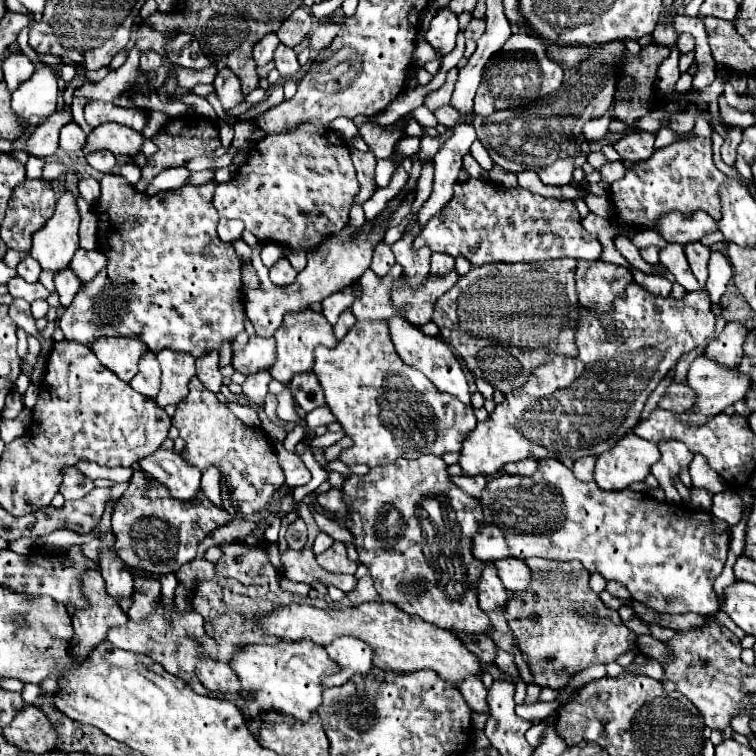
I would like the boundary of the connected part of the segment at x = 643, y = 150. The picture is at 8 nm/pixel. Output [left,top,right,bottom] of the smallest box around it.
[614,132,656,160]

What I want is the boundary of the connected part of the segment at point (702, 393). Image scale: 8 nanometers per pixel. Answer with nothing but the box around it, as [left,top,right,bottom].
[678,354,750,426]

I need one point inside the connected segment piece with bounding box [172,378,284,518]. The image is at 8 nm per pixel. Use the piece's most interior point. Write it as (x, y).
(214, 436)

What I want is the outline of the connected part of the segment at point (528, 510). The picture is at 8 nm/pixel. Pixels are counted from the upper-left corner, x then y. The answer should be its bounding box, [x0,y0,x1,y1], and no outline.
[472,458,730,616]

